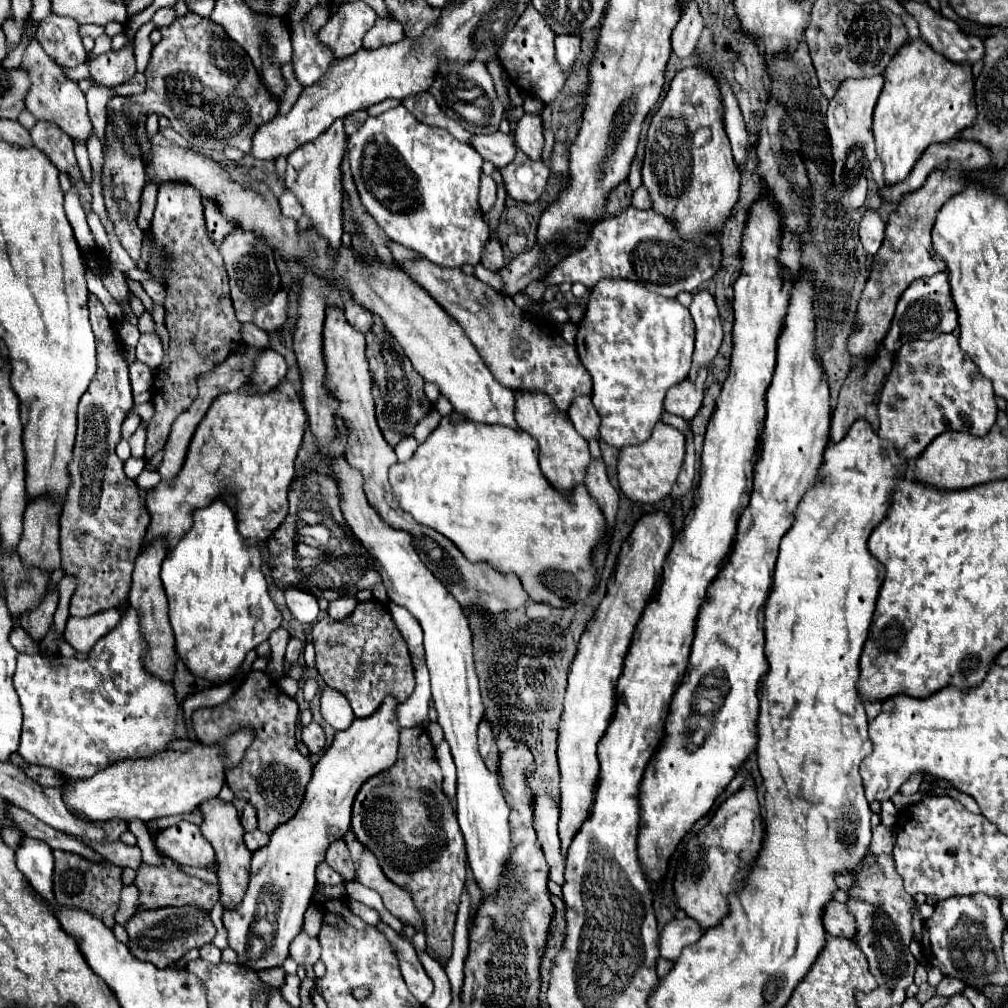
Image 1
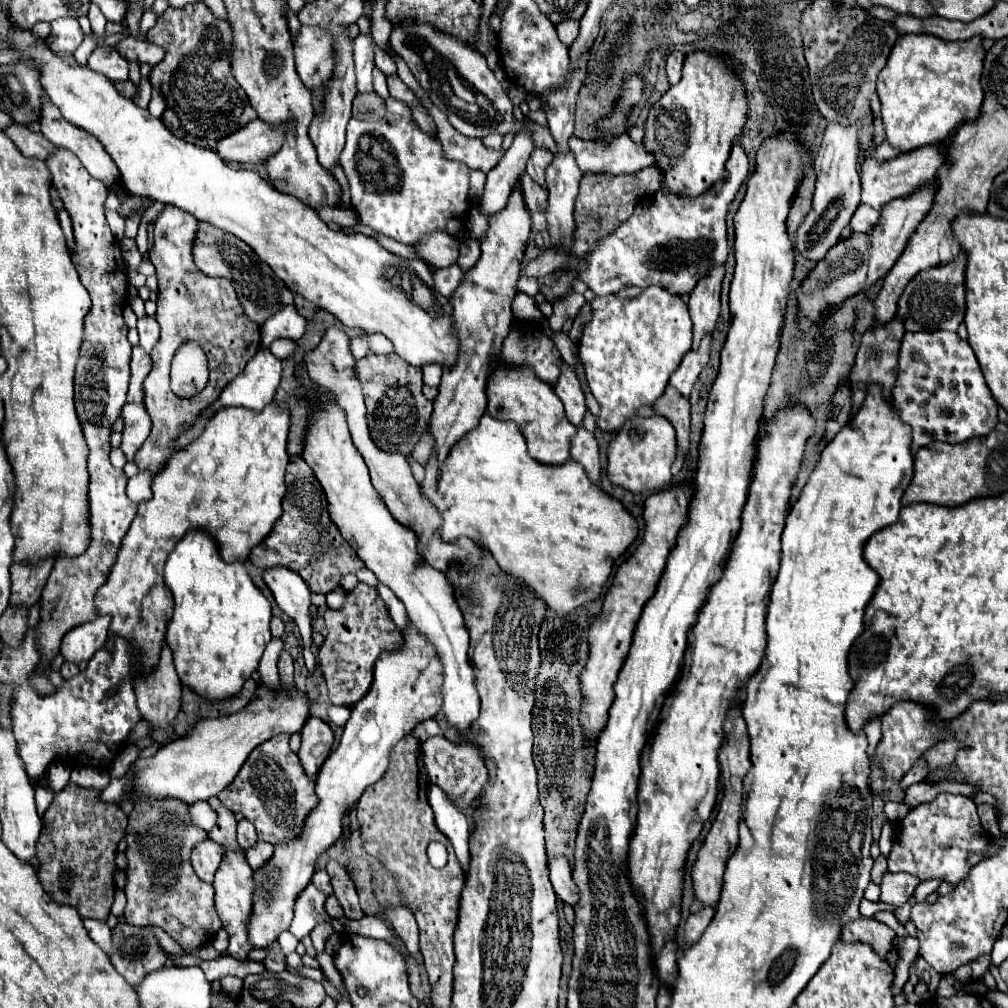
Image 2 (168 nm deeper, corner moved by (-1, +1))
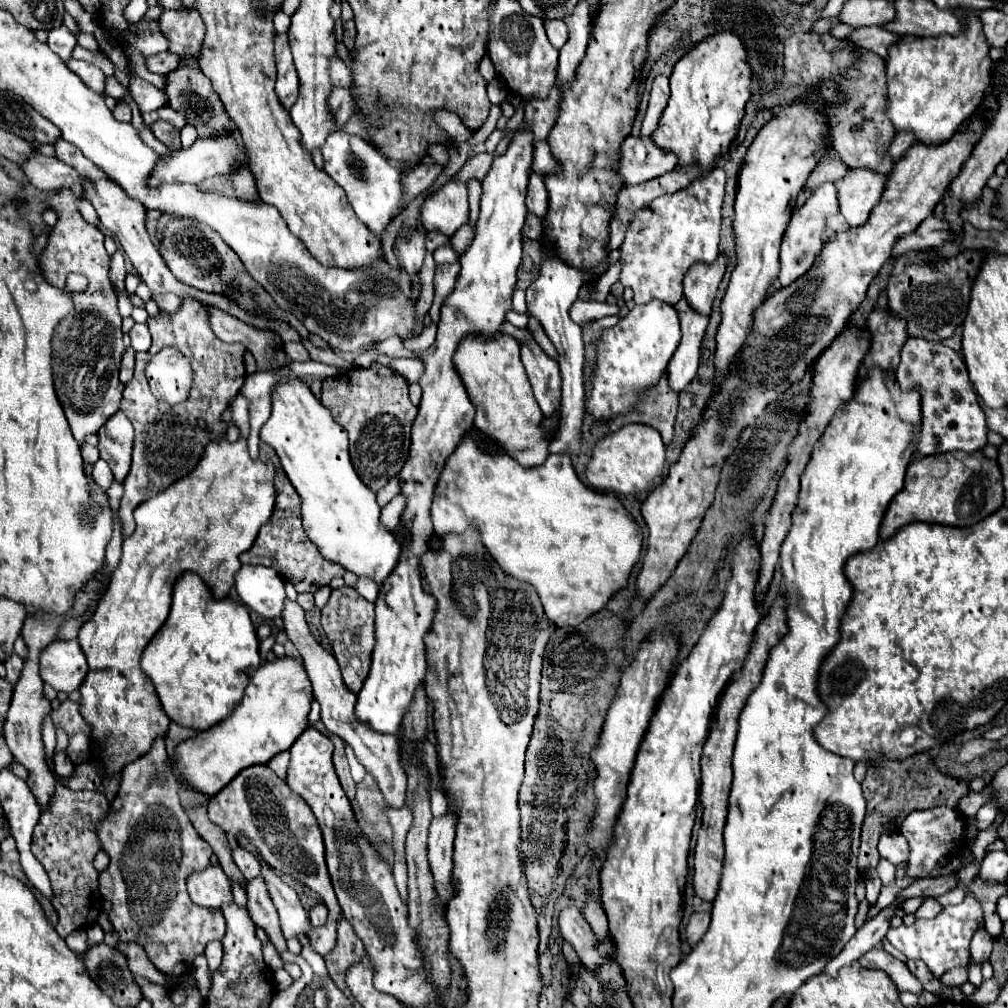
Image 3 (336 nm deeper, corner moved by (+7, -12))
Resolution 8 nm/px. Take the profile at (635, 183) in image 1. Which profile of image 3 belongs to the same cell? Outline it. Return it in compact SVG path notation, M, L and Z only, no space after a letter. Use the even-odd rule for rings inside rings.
M657 75L653 81L653 89L651 89L651 97L649 97L649 107L647 107L647 115L643 119L643 127L641 127L641 137L649 137L655 127L657 121L665 109L669 101L669 77L667 75Z

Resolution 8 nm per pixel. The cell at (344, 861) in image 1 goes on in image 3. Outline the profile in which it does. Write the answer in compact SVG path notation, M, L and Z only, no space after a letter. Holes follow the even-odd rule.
M341 915L339 923L337 923L337 945L335 949L325 957L327 969L329 969L329 977L333 979L333 983L347 993L347 985L345 985L345 969L353 963L357 963L363 957L365 949L361 939L355 935L351 923L347 923L347 919Z

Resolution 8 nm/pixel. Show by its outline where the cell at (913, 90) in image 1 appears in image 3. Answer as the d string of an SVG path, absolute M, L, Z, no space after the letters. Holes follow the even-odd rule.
M975 15L967 19L967 29L957 35L939 35L919 39L913 35L905 35L899 43L889 47L887 55L887 109L885 115L893 123L897 133L913 133L915 141L925 145L941 145L949 141L957 129L973 117L973 113L983 103L985 91L991 85L993 61L989 59L989 45L981 29L981 21Z

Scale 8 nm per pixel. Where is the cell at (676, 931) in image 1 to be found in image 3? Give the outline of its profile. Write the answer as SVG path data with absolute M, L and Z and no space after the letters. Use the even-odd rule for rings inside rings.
M701 911L701 913L693 913L689 919L689 925L685 929L685 939L691 947L695 947L699 943L699 939L705 935L707 927L709 927L709 911Z

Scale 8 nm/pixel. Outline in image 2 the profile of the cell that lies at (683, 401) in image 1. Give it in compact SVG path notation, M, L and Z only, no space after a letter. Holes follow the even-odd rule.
M705 336L701 340L701 346L697 350L689 350L687 356L681 360L679 368L671 374L669 384L675 386L685 398L689 398L691 388L699 376L699 372L703 370L703 366L709 362L709 344L711 344L711 336Z

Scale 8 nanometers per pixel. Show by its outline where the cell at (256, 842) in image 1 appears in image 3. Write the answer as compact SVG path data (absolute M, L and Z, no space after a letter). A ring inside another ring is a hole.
M263 877L249 879L247 885L247 909L251 919L255 921L257 927L265 929L271 943L275 945L277 951L285 949L285 939L279 927L279 917L275 911L275 905L271 903L271 895L267 891L267 883L263 883Z

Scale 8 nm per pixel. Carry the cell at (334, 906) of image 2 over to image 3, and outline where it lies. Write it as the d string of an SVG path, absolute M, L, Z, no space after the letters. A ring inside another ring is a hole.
M253 765L243 769L227 787L213 795L207 807L209 819L227 835L247 837L255 845L257 853L265 859L265 863L269 863L273 869L289 873L291 877L309 885L321 895L325 907L329 909L329 920L323 926L317 927L313 935L309 935L309 941L311 947L321 957L325 957L335 947L335 927L341 915L341 907L337 903L331 877L327 873L321 829L307 803L303 803L299 795L289 791L285 779L279 779L275 771L271 771L267 765Z

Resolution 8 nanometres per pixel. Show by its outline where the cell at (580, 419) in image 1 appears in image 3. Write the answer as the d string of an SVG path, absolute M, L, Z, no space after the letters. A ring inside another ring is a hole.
M521 343L521 361L527 369L535 399L545 417L555 417L561 407L561 373L559 365L545 355L545 351L535 343Z

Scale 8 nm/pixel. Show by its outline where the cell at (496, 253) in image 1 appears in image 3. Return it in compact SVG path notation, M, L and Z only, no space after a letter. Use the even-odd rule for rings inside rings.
M451 263L451 265L439 265L435 269L435 301L429 310L431 320L436 325L440 319L440 309L443 305L443 299L453 291L455 279L459 275L459 263Z

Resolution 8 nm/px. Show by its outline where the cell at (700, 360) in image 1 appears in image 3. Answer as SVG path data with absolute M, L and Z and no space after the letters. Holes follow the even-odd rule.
M719 255L715 263L705 265L705 263L695 263L685 279L683 279L683 287L685 287L685 299L689 303L689 307L693 307L693 311L697 311L699 315L711 315L711 303L715 299L717 287L725 275L725 267L727 267L727 259L725 255Z

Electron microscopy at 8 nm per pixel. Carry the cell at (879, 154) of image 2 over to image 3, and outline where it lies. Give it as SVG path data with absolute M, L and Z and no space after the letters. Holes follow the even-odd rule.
M911 133L909 135L897 135L893 141L891 141L891 145L887 147L887 157L891 159L891 163L897 163L899 159L901 159L901 155L913 145L913 137L911 137Z

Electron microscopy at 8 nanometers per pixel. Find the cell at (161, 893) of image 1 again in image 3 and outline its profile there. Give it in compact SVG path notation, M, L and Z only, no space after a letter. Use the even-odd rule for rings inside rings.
M165 737L155 739L149 753L125 765L119 793L109 815L97 827L103 851L109 851L111 857L109 867L99 873L99 891L103 899L113 903L109 921L121 941L143 945L157 969L171 977L181 977L209 941L223 939L225 919L221 911L199 907L187 895L187 875L207 867L213 851L183 811L175 779L157 779L161 771L167 771Z

